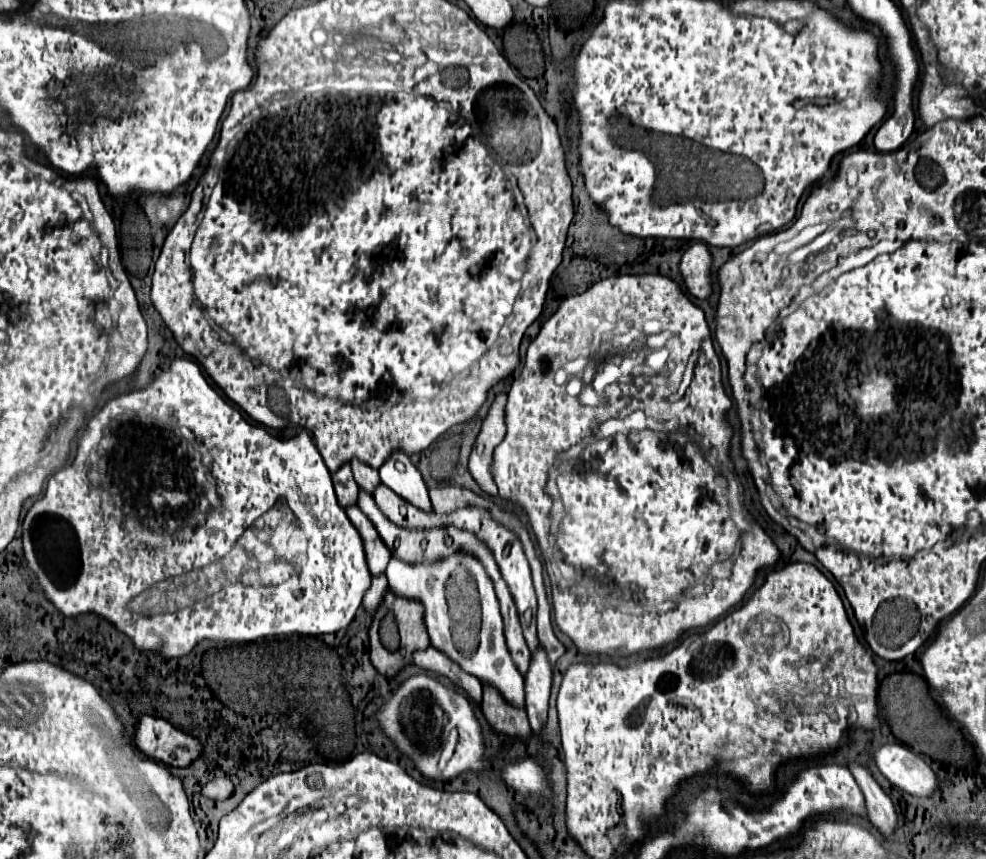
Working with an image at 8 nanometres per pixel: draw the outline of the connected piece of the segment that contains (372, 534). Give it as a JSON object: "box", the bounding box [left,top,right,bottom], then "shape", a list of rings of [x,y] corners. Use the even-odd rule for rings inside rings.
{"box":[347,507,391,577],"shape":[[[347,507],[347,517],[351,519],[353,527],[359,531],[363,539],[363,549],[365,549],[365,559],[367,559],[367,569],[371,571],[371,577],[383,575],[387,569],[387,563],[391,559],[391,553],[387,547],[383,547],[383,541],[379,539],[375,527],[367,521],[367,517],[359,511],[359,507]]]}

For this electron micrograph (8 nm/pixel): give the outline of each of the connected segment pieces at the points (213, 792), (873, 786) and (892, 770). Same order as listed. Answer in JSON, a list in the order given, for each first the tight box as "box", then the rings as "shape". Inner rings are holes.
[{"box":[201,779,235,801],"shape":[[[213,779],[213,781],[209,781],[207,785],[203,785],[203,789],[201,789],[201,793],[203,793],[203,797],[207,797],[207,799],[211,799],[211,801],[223,801],[223,799],[229,799],[231,795],[233,795],[233,791],[235,791],[235,785],[231,783],[231,779]]]},{"box":[849,763,897,837],"shape":[[[851,763],[849,769],[855,775],[855,781],[859,783],[861,791],[865,795],[871,825],[875,829],[879,829],[879,833],[883,837],[891,837],[897,827],[897,813],[895,813],[895,807],[893,807],[889,795],[885,795],[885,791],[879,787],[879,783],[873,779],[873,775],[867,767]]]},{"box":[873,745,939,797],"shape":[[[883,745],[873,755],[879,771],[913,797],[931,797],[939,787],[935,771],[905,745]]]}]

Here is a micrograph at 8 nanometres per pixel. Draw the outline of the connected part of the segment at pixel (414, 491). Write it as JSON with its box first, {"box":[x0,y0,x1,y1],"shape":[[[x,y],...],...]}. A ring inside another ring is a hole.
{"box":[379,453,433,513],"shape":[[[401,453],[391,455],[391,459],[383,463],[379,473],[381,473],[381,483],[387,485],[391,491],[395,491],[399,497],[403,497],[407,503],[415,505],[425,513],[433,511],[421,473],[407,455]]]}

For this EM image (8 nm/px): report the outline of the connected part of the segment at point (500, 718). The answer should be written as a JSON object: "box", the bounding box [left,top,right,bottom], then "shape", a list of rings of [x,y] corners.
{"box":[481,685,531,737],"shape":[[[483,685],[483,703],[481,711],[495,733],[511,735],[511,737],[529,737],[531,727],[527,721],[527,713],[523,709],[511,707],[505,699],[499,697],[497,691]]]}

